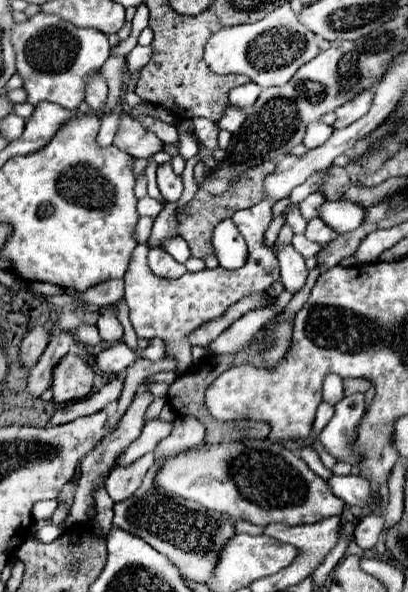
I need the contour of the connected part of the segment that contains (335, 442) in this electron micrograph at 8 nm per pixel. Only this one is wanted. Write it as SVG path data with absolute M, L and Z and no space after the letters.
M363 393L343 397L335 405L333 419L327 423L327 427L319 435L319 441L323 443L323 447L339 461L347 461L351 465L355 465L355 461L357 461L349 441L351 441L355 425L363 417L363 411L365 411L365 395Z

